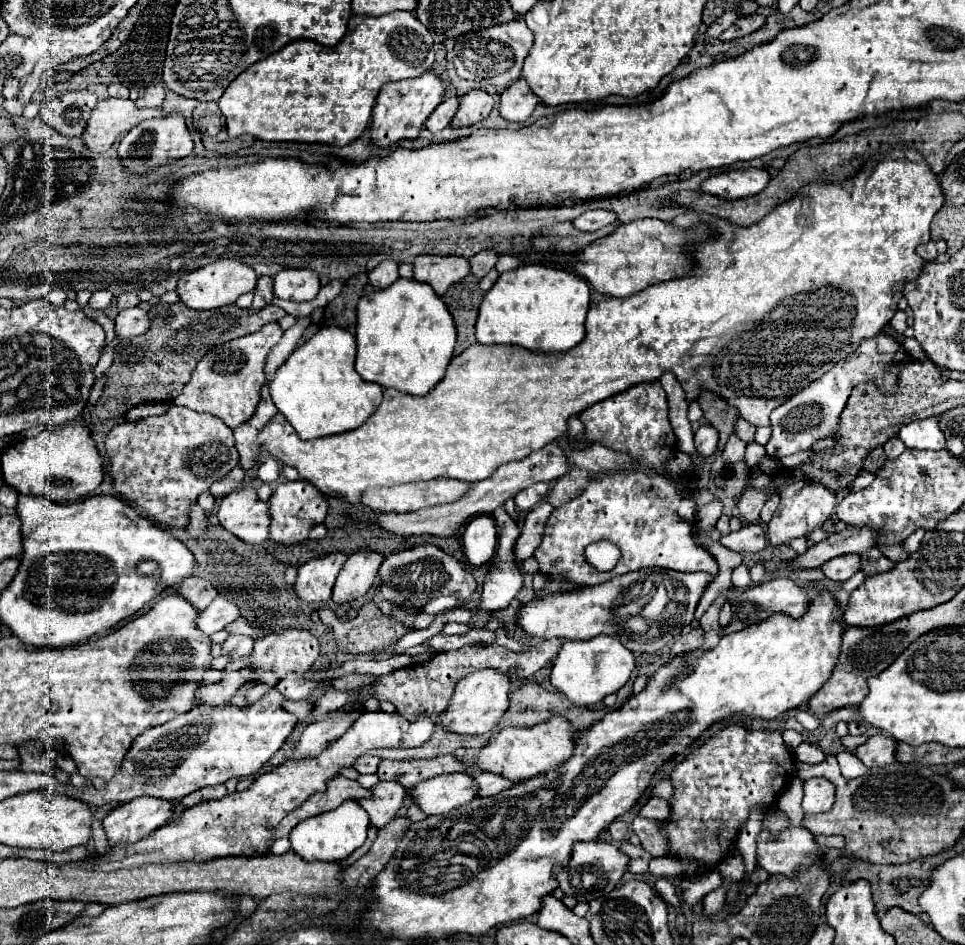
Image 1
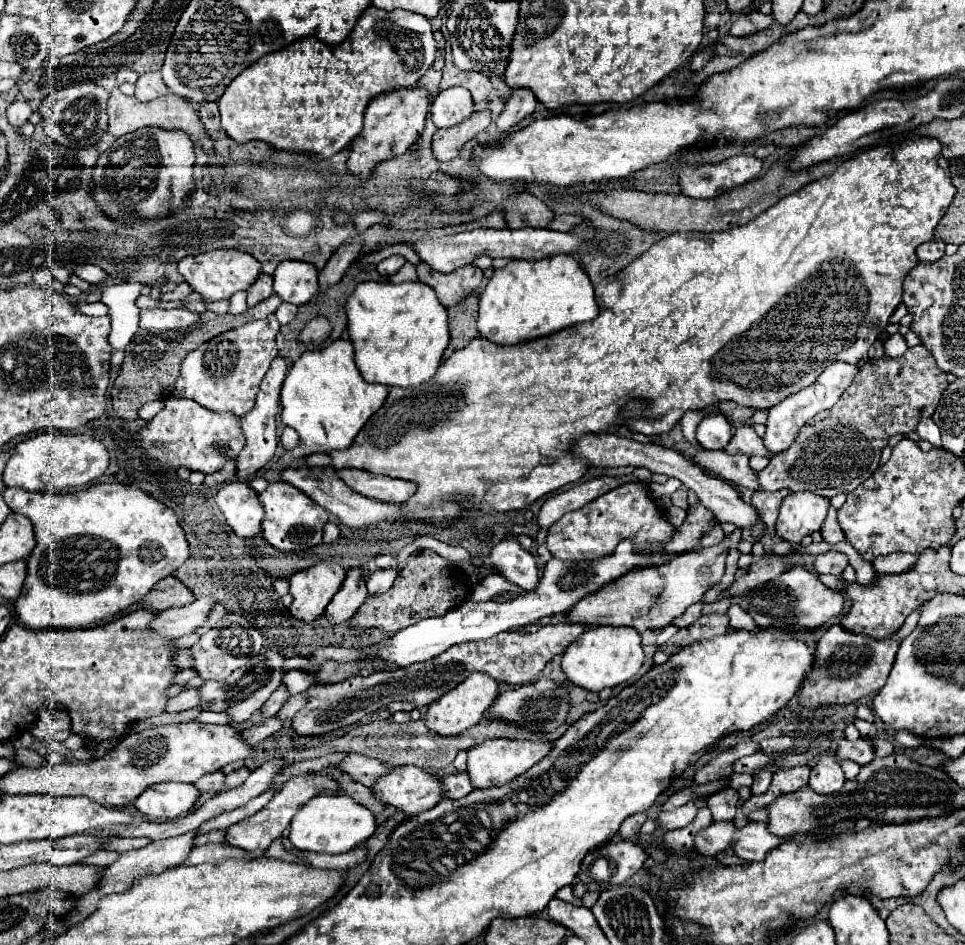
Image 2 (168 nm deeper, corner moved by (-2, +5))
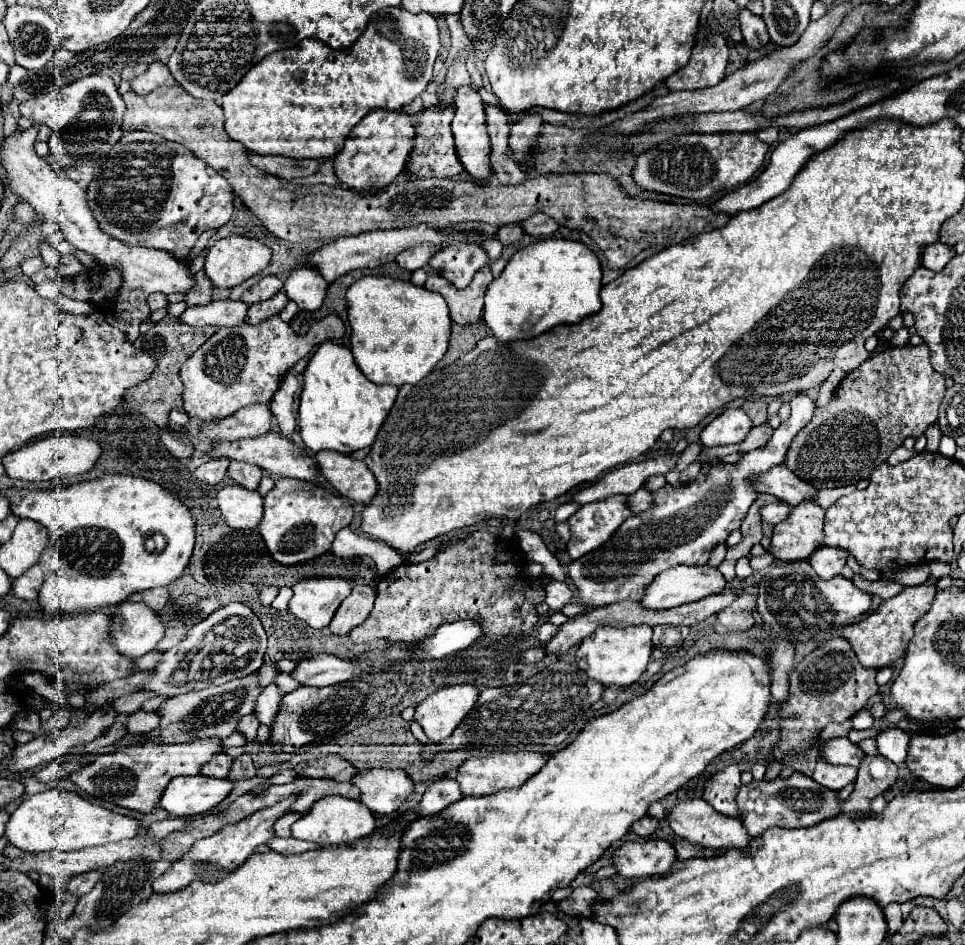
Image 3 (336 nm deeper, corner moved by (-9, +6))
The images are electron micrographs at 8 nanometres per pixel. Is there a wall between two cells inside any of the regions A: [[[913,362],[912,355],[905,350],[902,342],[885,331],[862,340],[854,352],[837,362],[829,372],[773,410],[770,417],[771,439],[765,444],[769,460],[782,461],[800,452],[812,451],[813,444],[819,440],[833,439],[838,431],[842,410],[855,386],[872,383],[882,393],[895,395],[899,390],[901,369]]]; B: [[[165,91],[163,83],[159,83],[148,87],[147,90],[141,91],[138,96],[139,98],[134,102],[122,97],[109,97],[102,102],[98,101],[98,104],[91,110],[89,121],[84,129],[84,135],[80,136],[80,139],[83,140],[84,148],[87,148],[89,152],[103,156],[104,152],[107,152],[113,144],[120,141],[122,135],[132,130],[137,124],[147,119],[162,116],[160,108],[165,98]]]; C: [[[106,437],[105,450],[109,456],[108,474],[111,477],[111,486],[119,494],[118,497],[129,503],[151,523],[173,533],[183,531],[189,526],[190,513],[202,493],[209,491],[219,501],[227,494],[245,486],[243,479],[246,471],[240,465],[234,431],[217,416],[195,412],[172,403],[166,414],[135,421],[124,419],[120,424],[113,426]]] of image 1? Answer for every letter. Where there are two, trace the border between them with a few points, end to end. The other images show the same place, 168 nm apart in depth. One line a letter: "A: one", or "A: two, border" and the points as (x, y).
A: one
B: two, border (135, 101), (134, 103), (138, 107), (159, 108)
C: two, border (239, 465), (235, 465), (217, 480), (209, 490)

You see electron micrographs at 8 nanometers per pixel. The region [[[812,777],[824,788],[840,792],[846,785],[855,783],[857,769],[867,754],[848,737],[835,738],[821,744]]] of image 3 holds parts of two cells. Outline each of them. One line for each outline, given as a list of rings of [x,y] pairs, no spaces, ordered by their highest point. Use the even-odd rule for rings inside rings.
[[[848,737],[835,738],[821,744],[820,754],[823,759],[826,759],[830,764],[835,765],[848,765],[858,769],[867,754],[864,749],[858,744],[854,744]]]
[[[821,754],[817,759],[816,770],[811,778],[824,788],[840,792],[846,785],[855,783],[857,769],[848,765],[830,764]]]

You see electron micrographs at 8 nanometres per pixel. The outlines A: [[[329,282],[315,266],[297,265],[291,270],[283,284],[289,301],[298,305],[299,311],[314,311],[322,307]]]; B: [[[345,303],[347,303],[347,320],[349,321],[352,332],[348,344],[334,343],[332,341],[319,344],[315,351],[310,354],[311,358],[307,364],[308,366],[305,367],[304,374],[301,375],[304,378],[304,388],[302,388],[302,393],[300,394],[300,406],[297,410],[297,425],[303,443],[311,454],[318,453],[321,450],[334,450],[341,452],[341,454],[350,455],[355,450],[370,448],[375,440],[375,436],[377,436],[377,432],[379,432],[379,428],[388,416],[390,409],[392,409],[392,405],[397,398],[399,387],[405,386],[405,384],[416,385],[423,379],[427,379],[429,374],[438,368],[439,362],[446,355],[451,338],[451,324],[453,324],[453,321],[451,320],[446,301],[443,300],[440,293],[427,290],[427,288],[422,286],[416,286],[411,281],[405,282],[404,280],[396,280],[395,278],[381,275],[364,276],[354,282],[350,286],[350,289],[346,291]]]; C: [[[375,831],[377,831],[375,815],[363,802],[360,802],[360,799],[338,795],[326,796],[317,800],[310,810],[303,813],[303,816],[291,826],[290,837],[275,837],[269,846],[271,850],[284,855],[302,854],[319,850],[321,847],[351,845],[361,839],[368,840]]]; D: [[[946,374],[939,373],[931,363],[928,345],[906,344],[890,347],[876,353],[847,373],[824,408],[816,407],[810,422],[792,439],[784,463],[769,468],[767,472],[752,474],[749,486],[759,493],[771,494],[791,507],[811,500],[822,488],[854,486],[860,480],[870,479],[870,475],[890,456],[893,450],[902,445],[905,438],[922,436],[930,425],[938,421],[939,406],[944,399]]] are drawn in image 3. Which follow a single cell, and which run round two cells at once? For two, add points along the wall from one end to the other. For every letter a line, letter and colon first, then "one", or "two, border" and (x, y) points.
A: one
B: two, border (348, 344), (355, 364), (371, 381), (375, 384), (393, 384), (398, 387)
C: two, border (291, 835), (297, 839), (316, 843), (320, 847)
D: two, border (784, 463), (795, 475), (817, 490)

